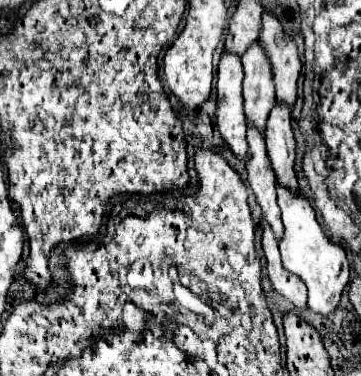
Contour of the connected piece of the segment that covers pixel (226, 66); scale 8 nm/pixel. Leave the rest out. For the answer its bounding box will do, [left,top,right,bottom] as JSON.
[216,53,248,159]

